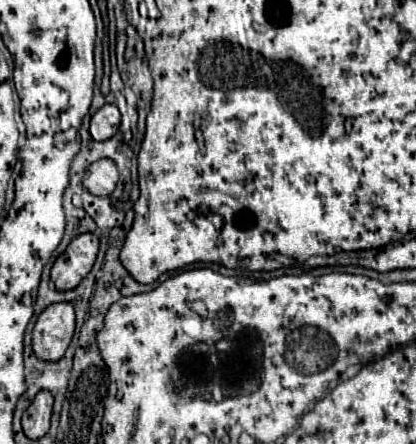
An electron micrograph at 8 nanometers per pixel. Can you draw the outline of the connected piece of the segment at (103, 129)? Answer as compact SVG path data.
M103 105L99 111L91 115L91 125L89 133L95 141L107 141L119 131L121 123L121 113L115 105Z

